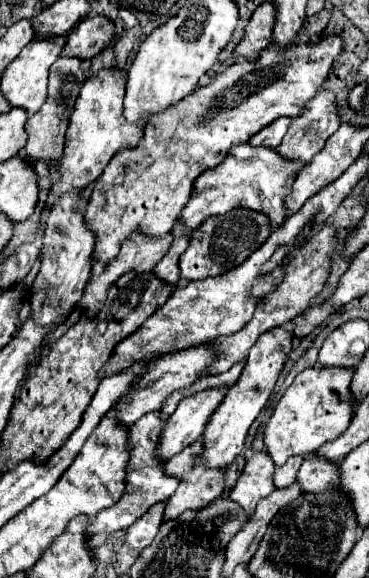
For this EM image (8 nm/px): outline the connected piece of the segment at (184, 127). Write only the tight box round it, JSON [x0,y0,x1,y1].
[86,36,342,264]

